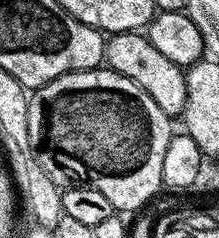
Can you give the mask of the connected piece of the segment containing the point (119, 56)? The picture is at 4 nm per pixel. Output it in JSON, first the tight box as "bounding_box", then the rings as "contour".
{"bounding_box":[105,31,186,118],"contour":[[[142,31],[117,32],[108,35],[105,40],[105,64],[111,71],[129,78],[129,82],[141,86],[141,90],[145,90],[145,94],[149,94],[149,98],[153,98],[153,102],[161,106],[165,115],[178,118],[186,113],[186,71],[171,62],[169,58],[165,58]]]}

